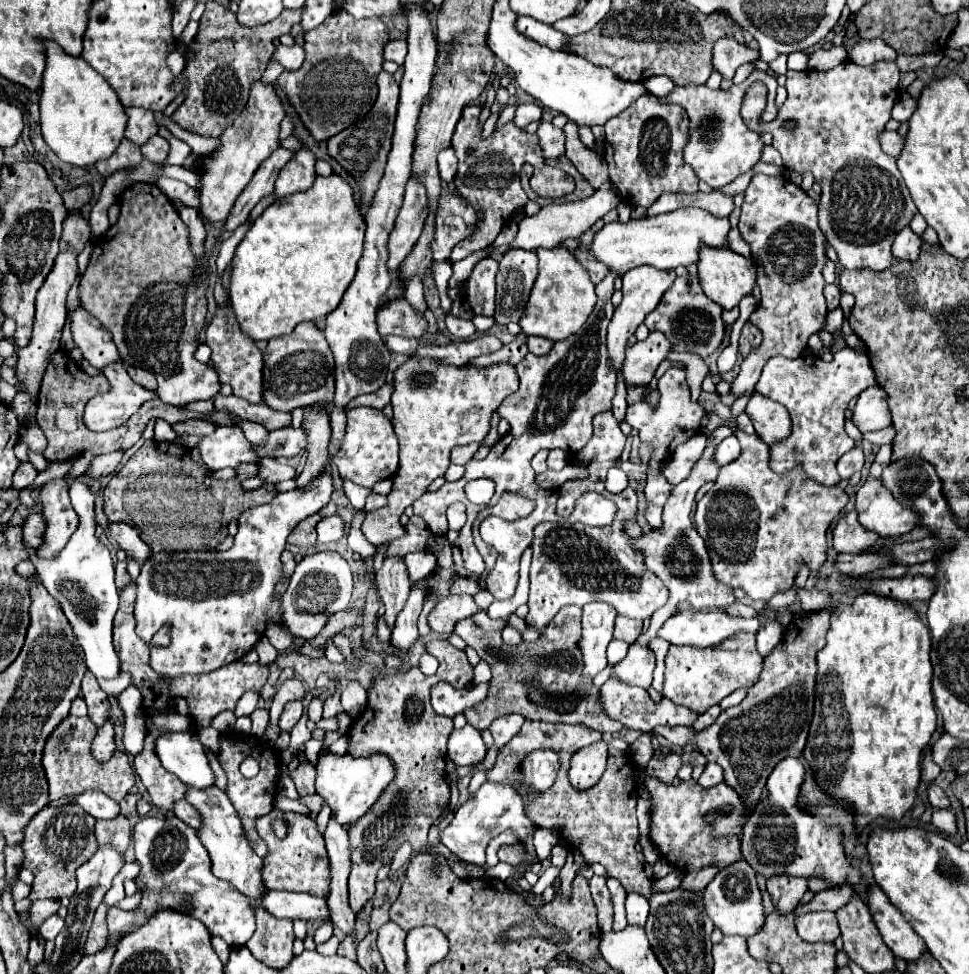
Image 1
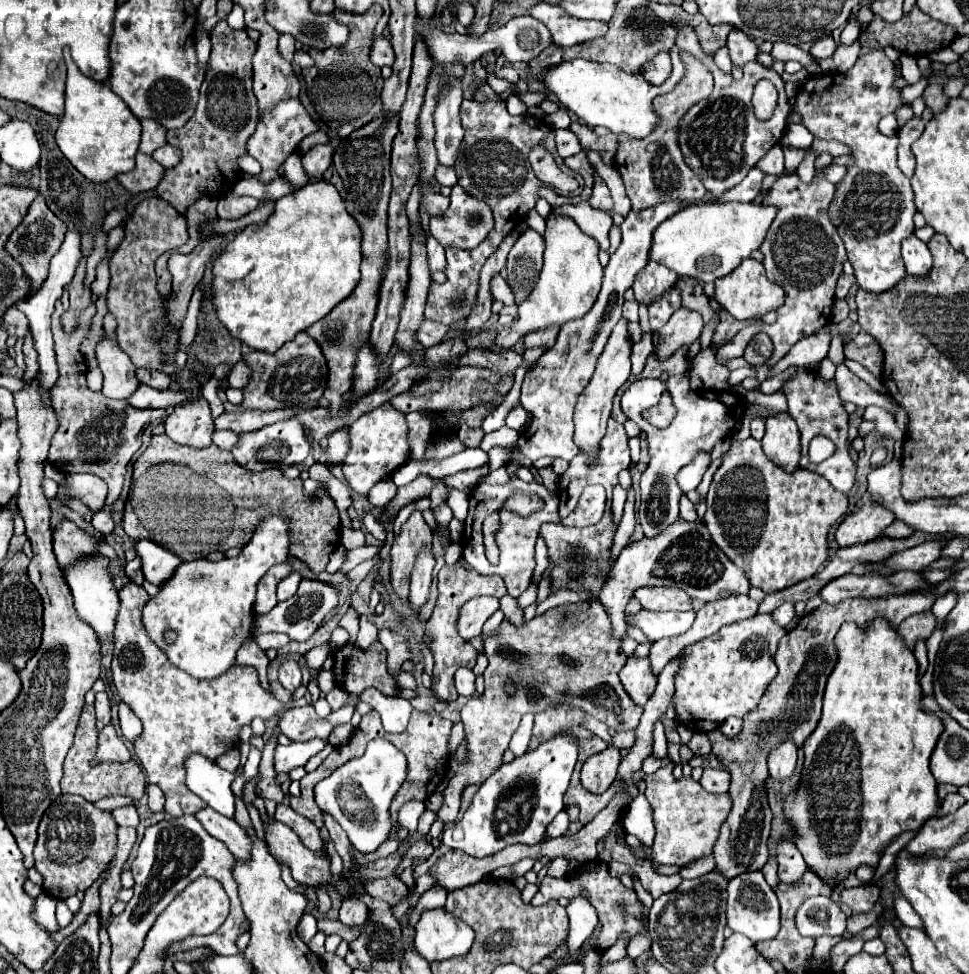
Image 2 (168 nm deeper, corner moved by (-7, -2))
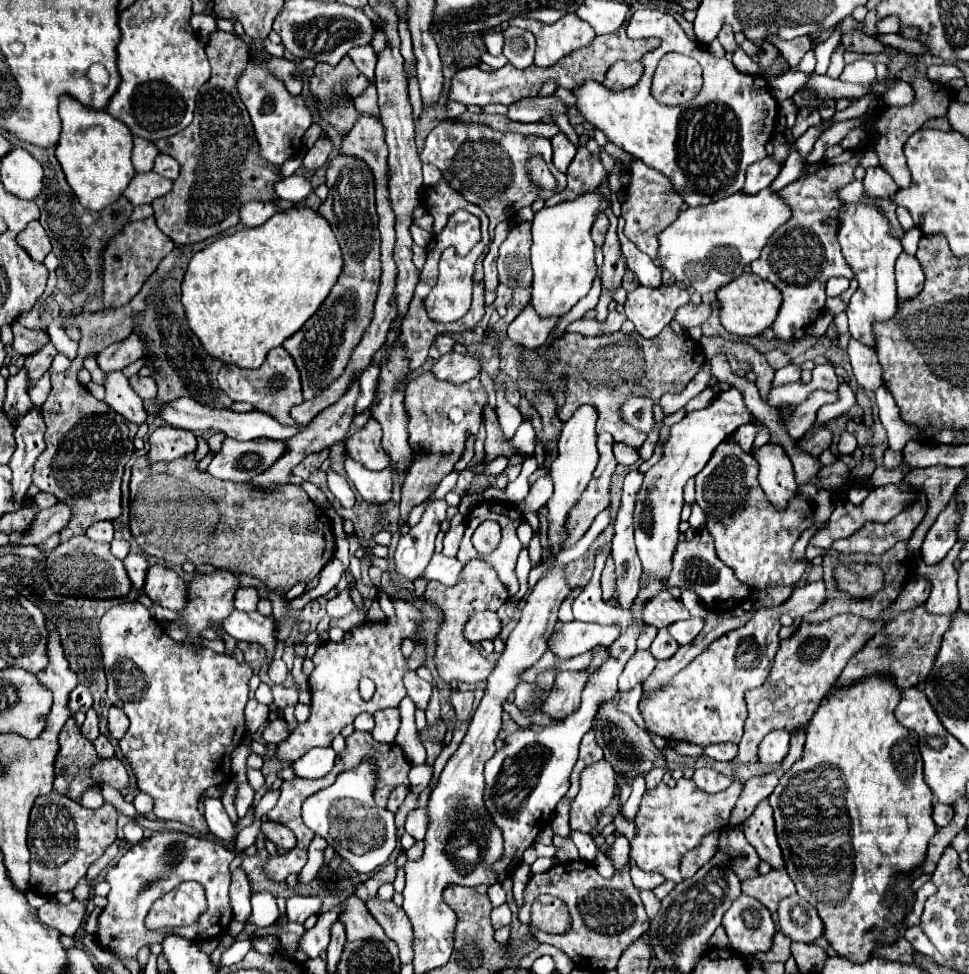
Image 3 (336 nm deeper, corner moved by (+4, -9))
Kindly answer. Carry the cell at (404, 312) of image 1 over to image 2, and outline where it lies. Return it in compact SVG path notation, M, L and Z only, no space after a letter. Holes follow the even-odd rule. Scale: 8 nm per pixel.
M424 318L424 322L420 324L420 330L416 330L416 340L418 340L424 348L430 348L430 346L438 344L440 340L444 340L446 332L448 332L448 326Z

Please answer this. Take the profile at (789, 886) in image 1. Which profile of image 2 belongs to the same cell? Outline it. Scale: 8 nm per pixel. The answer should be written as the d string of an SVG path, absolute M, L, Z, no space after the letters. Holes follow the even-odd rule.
M790 842L778 844L778 876L784 884L796 884L802 874L808 872L808 866L800 854L800 850Z

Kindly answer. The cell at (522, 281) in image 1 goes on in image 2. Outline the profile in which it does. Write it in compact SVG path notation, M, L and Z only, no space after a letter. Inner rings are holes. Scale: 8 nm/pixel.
M534 230L524 232L512 246L508 254L506 280L512 288L516 304L524 302L528 294L534 290L538 274L542 270L542 254L544 254L544 240Z

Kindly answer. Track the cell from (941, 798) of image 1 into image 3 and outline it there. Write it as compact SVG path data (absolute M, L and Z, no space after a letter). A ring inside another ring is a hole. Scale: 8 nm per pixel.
M943 803L933 805L933 821L937 823L937 827L949 825L951 819L953 819L953 807L951 805L943 805Z

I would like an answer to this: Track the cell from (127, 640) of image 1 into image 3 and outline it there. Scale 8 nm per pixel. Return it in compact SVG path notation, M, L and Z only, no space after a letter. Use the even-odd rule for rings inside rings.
M139 601L109 609L101 617L99 631L107 697L131 721L119 747L137 777L137 787L155 799L153 813L161 821L181 821L201 835L207 835L207 823L197 809L197 799L207 787L231 781L231 753L245 737L243 711L247 705L249 677L253 673L251 665L211 649L187 649L179 641L173 641Z

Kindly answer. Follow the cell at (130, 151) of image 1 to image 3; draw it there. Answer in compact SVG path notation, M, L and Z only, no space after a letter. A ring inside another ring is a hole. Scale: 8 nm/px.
M149 171L149 173L137 173L123 195L133 205L145 205L145 203L153 203L159 197L165 197L171 189L173 189L173 181Z

